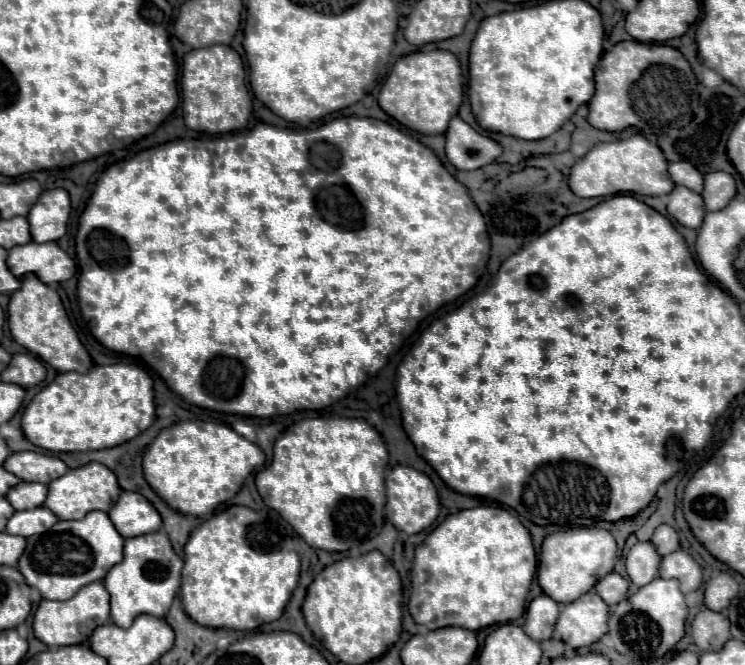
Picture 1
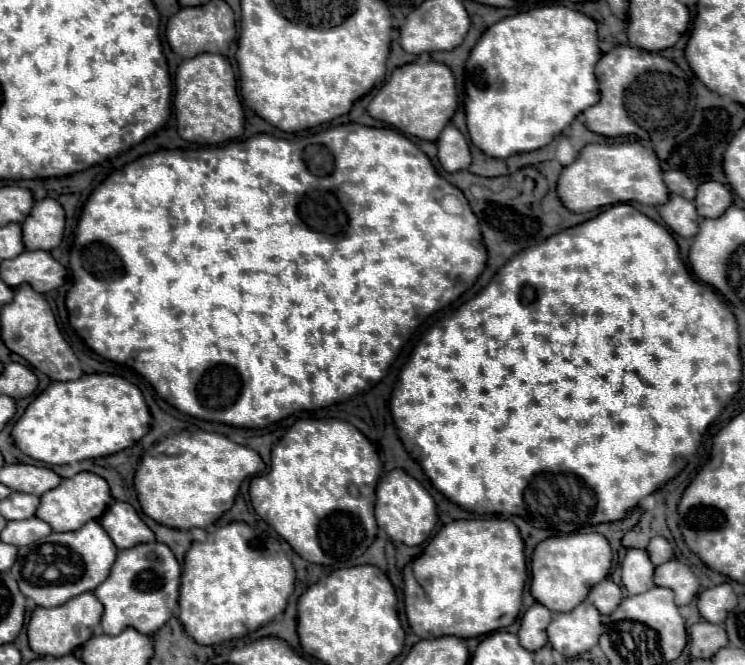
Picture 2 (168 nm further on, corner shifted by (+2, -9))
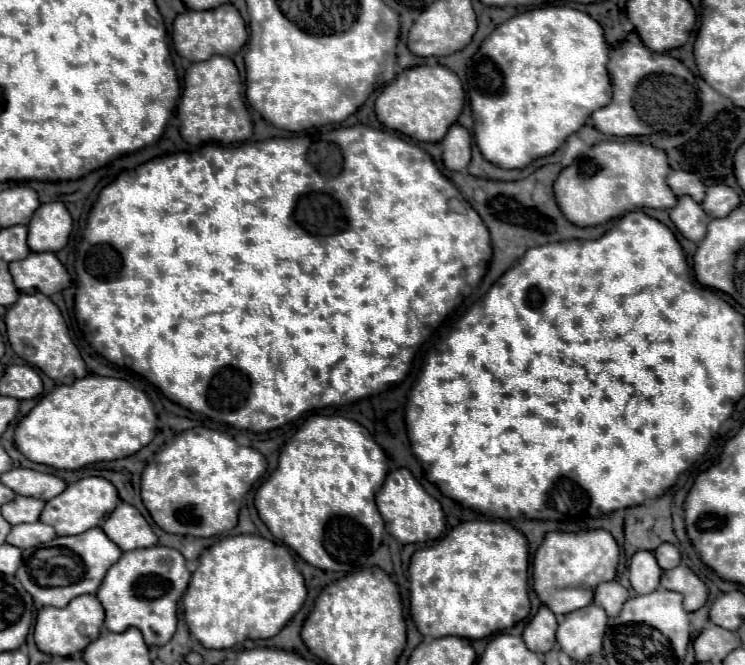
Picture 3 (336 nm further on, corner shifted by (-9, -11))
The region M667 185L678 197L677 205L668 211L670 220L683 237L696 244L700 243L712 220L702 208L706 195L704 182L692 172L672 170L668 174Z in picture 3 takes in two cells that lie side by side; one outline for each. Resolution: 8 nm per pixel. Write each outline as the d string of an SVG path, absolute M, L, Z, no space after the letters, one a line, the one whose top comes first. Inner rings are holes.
M685 170L670 171L667 177L667 185L671 187L675 196L691 196L697 203L703 203L706 195L706 187L700 177Z
M691 196L678 197L678 203L668 211L670 220L687 240L698 244L707 233L711 217L703 211L702 203L697 203Z

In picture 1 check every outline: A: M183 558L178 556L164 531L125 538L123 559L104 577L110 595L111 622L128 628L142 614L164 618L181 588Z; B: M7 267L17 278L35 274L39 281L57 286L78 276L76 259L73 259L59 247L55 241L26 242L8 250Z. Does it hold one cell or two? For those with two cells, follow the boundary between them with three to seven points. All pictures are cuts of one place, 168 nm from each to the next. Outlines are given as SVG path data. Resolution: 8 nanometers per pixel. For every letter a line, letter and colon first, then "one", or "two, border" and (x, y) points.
A: one
B: one

